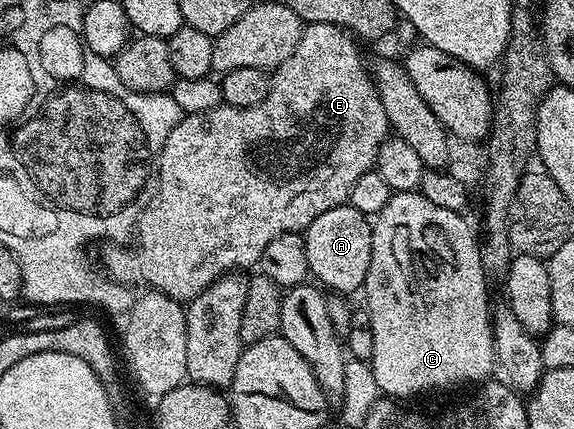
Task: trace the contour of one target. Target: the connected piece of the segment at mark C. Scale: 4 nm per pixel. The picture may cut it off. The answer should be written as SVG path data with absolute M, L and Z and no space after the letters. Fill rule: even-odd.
M412 191L410 193L392 192L389 203L381 207L379 213L374 214L371 226L373 239L373 255L369 259L369 271L363 284L362 292L367 293L365 312L369 318L369 328L373 335L373 355L369 362L371 373L375 376L375 385L380 389L382 396L387 399L407 399L414 393L431 393L434 389L451 389L454 385L467 385L470 381L482 383L496 372L495 344L491 330L492 306L487 305L487 280L489 274L483 268L483 250L480 238L475 237L471 225L466 221L464 214L449 207L441 207L427 197L426 192Z

